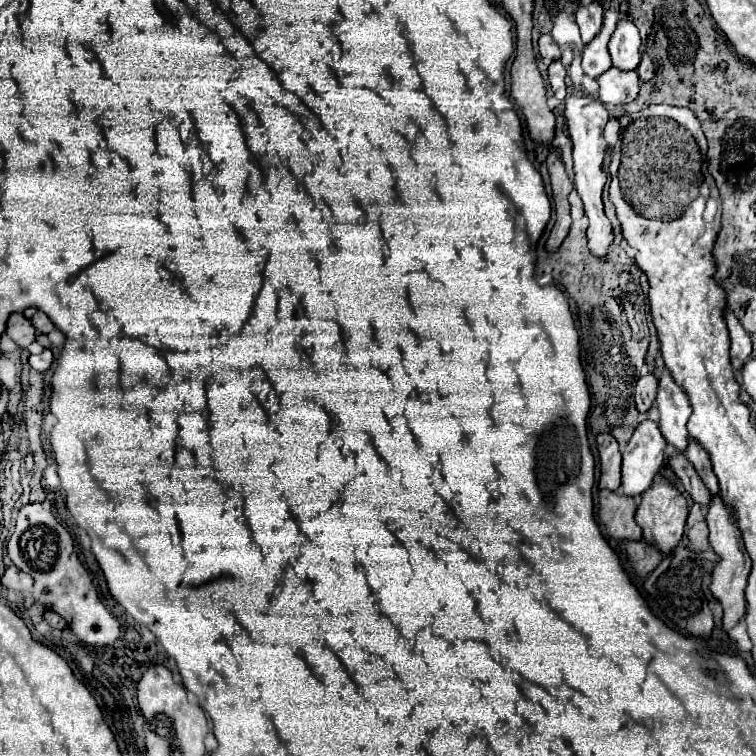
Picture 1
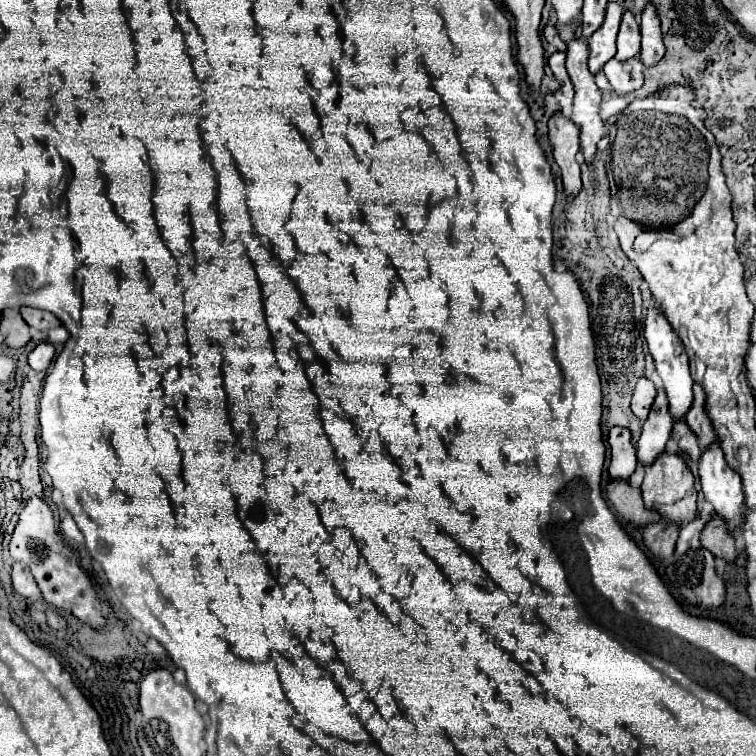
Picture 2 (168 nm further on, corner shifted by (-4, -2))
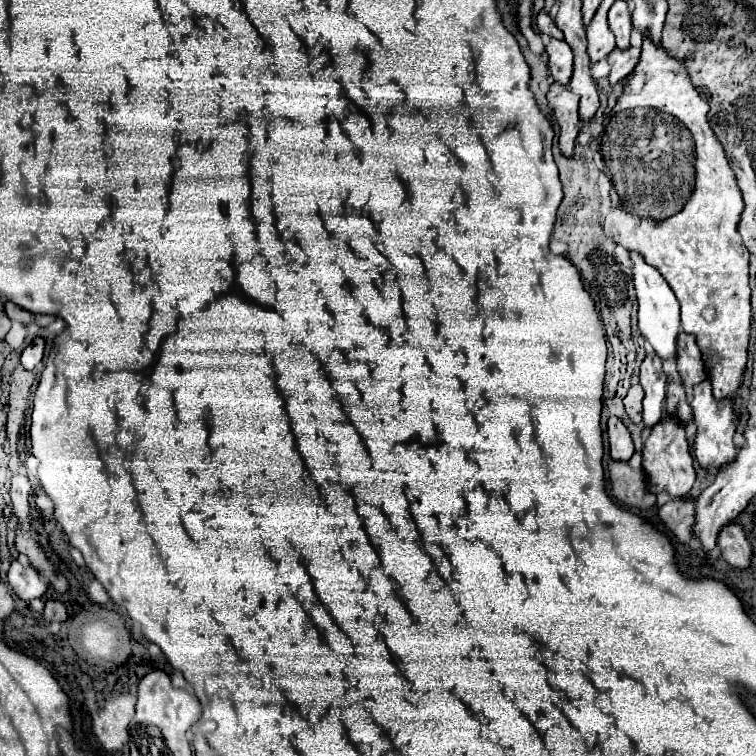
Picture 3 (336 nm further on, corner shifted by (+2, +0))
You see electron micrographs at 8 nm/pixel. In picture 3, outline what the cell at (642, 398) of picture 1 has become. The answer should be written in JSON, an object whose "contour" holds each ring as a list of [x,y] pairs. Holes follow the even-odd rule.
{"contour":[[[633,385],[627,393],[627,397],[623,399],[625,403],[625,411],[629,415],[629,419],[635,423],[635,425],[641,425],[643,419],[641,419],[641,401],[643,401],[643,389],[641,385]]]}

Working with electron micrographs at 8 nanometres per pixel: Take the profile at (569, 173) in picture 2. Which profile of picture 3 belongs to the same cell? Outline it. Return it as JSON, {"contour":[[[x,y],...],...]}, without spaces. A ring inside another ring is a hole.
{"contour":[[[553,83],[551,89],[549,89],[549,93],[547,93],[547,99],[549,99],[551,107],[553,107],[555,121],[561,127],[561,133],[559,133],[561,153],[565,157],[571,157],[573,155],[575,137],[579,133],[579,115],[577,115],[579,99],[577,99],[577,93],[569,91],[567,85]]]}

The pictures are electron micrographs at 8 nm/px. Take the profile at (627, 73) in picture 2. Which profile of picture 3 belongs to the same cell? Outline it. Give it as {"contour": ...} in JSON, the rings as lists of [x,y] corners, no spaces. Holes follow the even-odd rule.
{"contour":[[[615,47],[615,51],[609,55],[609,63],[611,63],[609,81],[611,81],[611,85],[625,81],[633,73],[635,65],[639,63],[639,53],[641,53],[641,47],[629,47],[625,51]]]}

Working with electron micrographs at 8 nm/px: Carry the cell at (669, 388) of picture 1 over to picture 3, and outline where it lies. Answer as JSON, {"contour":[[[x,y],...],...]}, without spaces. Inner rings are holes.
{"contour":[[[627,251],[627,253],[633,261],[633,285],[635,285],[635,293],[637,293],[637,301],[639,301],[639,329],[661,359],[675,357],[675,353],[677,353],[677,335],[681,331],[679,303],[677,303],[669,283],[665,283],[663,275],[655,267],[649,267],[641,259],[641,255],[637,255],[635,251]]]}

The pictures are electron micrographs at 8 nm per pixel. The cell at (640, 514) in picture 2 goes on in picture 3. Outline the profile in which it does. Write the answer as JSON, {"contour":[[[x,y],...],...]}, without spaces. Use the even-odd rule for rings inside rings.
{"contour":[[[611,461],[607,469],[617,501],[637,509],[649,509],[655,505],[655,493],[647,489],[647,477],[643,471],[635,471],[625,461]]]}

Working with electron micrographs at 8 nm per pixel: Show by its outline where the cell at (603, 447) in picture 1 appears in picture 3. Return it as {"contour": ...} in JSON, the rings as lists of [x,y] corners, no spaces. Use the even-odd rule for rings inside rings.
{"contour":[[[609,417],[607,431],[609,431],[611,457],[615,461],[629,461],[633,455],[633,441],[631,441],[629,429],[623,425],[619,417]]]}

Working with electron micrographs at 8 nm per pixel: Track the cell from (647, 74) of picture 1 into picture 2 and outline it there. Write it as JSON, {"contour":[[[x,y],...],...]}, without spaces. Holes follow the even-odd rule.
{"contour":[[[647,3],[643,15],[641,15],[641,53],[639,59],[643,61],[643,65],[649,69],[653,65],[657,65],[663,59],[665,47],[661,41],[661,29],[659,29],[659,21],[655,19],[655,7],[651,3]]]}

